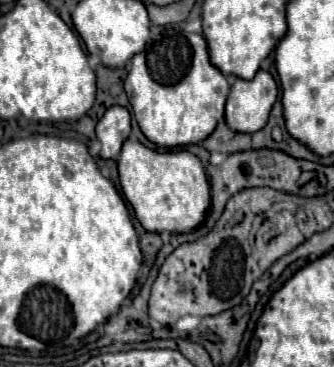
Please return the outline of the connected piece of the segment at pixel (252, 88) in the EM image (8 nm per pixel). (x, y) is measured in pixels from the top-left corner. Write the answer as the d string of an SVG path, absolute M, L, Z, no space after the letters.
M259 70L253 80L237 78L225 104L225 120L235 132L257 132L267 124L277 100L277 84L267 70Z

